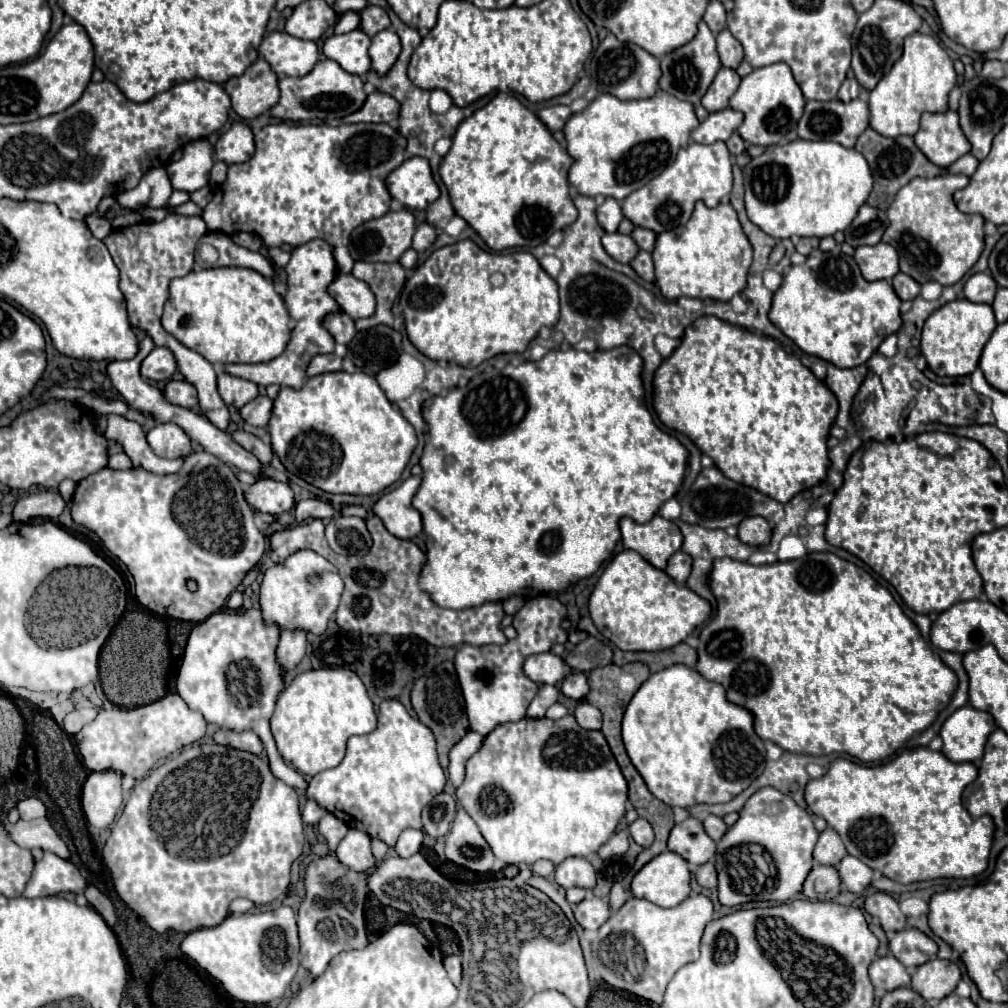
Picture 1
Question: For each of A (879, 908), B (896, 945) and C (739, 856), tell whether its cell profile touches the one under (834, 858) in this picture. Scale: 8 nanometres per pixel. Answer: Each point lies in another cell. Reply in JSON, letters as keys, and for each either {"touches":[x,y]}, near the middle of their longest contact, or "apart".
{"A":"apart","B":"apart","C":{"touches":[814,848]}}

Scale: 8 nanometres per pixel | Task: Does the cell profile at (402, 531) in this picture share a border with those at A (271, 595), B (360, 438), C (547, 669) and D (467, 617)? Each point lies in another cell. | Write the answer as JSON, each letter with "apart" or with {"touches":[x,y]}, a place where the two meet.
{"A":"apart","B":{"touches":[390,487]},"C":"apart","D":{"touches":[388,530]}}

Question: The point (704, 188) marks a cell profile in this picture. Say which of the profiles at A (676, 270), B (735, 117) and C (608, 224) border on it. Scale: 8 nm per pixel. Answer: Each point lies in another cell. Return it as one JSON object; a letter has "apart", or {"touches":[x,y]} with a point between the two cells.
{"A":{"touches":[692,213]},"B":{"touches":[709,143]},"C":{"touches":[621,208]}}

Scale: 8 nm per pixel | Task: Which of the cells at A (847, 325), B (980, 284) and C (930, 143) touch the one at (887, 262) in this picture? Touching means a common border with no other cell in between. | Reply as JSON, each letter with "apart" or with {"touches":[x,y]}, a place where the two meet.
{"A":{"touches":[864,276]},"B":"apart","C":"apart"}

